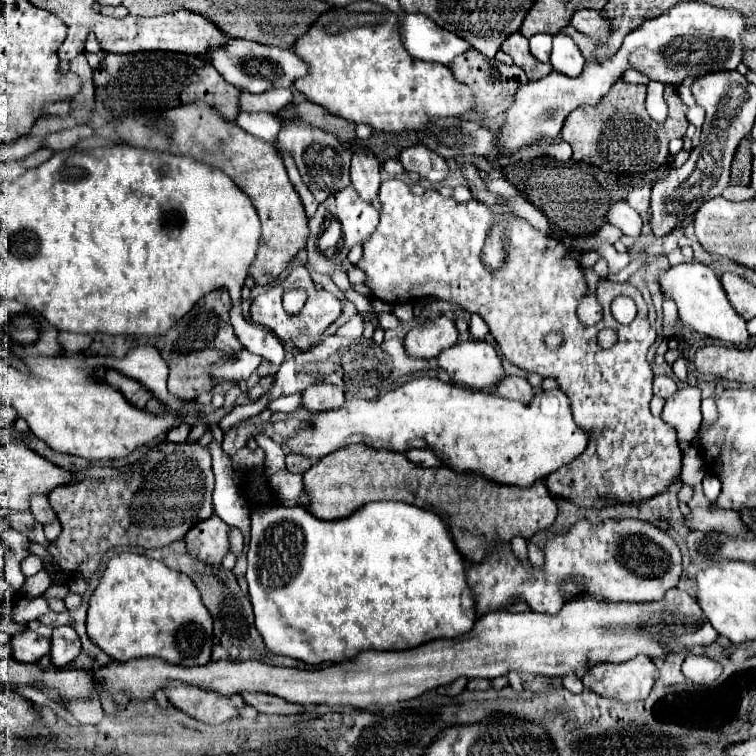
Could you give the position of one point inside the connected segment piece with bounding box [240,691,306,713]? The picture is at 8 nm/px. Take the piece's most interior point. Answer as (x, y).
(262, 702)

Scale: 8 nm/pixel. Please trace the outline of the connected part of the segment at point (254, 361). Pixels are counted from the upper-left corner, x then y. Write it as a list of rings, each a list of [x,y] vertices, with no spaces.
[[[242,349],[234,359],[228,359],[226,363],[218,363],[218,367],[212,367],[210,373],[218,375],[218,381],[246,381],[260,365],[262,357],[250,353],[248,349]]]

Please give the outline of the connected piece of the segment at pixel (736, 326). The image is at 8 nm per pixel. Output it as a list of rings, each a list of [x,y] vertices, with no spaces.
[[[682,263],[676,267],[670,267],[668,271],[660,273],[660,287],[666,295],[670,295],[676,301],[678,315],[684,323],[684,327],[694,329],[702,335],[720,339],[730,345],[748,345],[750,333],[746,329],[746,321],[736,313],[736,309],[730,305],[720,277],[702,263]]]

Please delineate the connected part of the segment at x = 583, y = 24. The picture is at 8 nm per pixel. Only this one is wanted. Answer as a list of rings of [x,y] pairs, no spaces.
[[[582,9],[574,13],[574,19],[570,21],[570,25],[588,35],[596,45],[606,45],[610,35],[612,35],[612,25],[610,19],[602,15],[602,11],[598,9]]]

